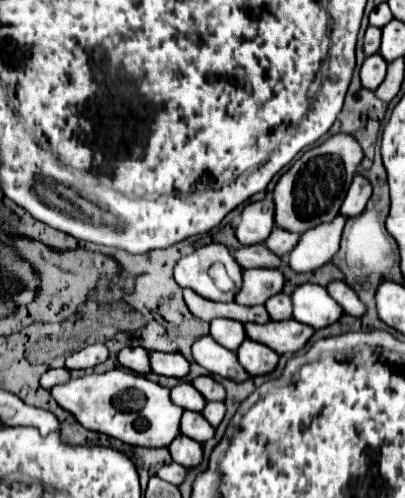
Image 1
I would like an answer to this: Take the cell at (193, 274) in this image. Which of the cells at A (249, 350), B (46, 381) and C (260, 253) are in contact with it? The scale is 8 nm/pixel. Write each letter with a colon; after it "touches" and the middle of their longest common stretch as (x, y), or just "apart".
A: apart
B: apart
C: touches (236, 260)

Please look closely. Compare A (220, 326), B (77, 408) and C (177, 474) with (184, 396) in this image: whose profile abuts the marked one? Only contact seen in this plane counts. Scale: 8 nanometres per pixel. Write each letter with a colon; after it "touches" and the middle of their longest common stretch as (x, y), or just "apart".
A: apart
B: touches (172, 401)
C: apart

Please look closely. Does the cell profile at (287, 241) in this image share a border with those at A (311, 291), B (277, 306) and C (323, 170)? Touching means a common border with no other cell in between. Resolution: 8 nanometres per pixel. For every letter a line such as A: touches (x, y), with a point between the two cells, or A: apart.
A: apart
B: apart
C: touches (286, 230)

